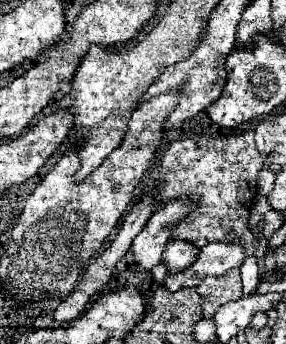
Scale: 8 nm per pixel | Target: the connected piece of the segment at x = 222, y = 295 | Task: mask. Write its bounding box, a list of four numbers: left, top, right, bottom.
[198,267,242,319]

